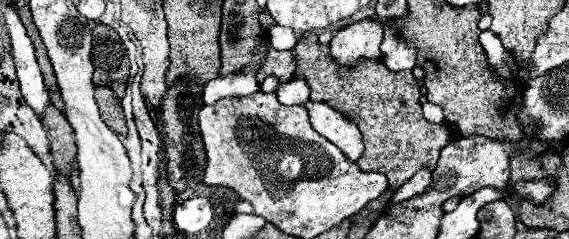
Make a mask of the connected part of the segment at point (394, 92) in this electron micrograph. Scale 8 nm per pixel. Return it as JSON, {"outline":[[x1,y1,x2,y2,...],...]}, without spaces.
{"outline":[[309,33,307,37,299,37,297,45,293,49,293,55,297,59,297,67,295,67,293,77,307,81,307,85,311,89,311,101,327,103,329,107,333,107,335,111,339,111,347,119,351,119,359,127,359,131,363,133,365,151,357,163,361,171,379,171,389,179,389,187,397,189,407,179,411,179,423,165,429,165,431,169,437,165,439,151,443,149,443,145,449,143,449,127,445,123,433,125,433,123,425,121,425,117,421,115,419,85,409,69,407,71,391,71,391,69,387,69,387,65,381,59,359,59,357,65,353,65,353,67,339,65,331,57,329,45,319,43,317,33]]}

